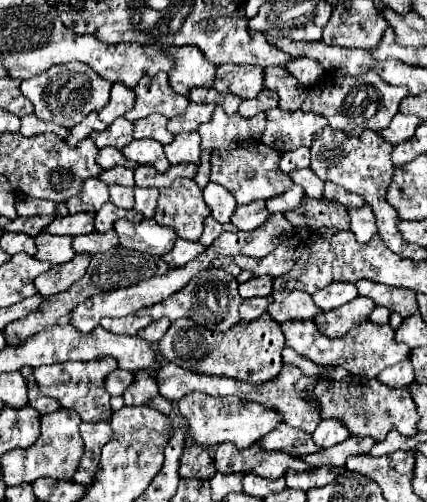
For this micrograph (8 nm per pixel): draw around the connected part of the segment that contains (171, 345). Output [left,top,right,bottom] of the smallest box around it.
[158,314,284,386]

